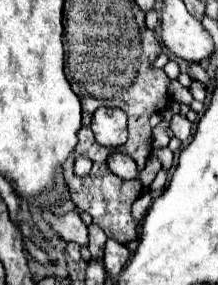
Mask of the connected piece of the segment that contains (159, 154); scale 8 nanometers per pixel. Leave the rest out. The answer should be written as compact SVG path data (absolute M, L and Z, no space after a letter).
M158 148L158 150L152 150L152 154L162 162L162 168L166 172L172 168L172 150L170 148Z

